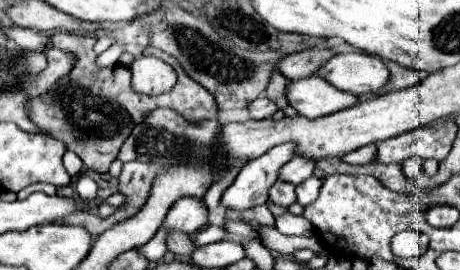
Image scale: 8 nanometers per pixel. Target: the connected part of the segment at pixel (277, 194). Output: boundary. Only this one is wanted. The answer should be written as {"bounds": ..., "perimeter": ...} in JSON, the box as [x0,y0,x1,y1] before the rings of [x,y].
{"bounds":[268,182,296,208],"perimeter":[[[276,182],[270,192],[268,192],[268,200],[282,206],[282,208],[288,208],[290,204],[296,202],[296,192],[294,192],[294,186],[288,184],[288,182]]]}

